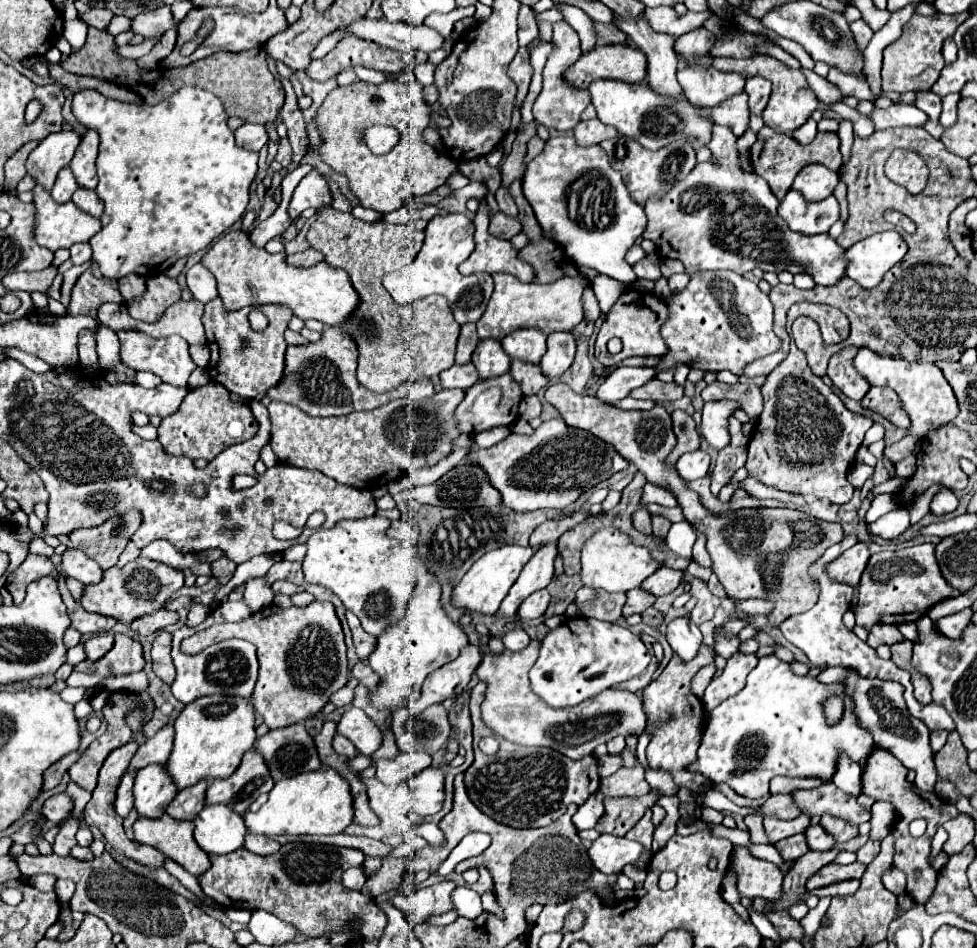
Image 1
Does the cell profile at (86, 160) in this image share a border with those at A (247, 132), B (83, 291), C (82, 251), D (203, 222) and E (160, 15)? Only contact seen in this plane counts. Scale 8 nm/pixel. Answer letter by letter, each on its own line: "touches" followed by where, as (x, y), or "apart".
A: apart
B: apart
C: apart
D: touches (97, 155)
E: apart

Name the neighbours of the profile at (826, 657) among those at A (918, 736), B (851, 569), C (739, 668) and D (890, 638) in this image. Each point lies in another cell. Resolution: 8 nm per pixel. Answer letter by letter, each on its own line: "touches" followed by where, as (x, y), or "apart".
A: touches (903, 698)
B: touches (835, 559)
C: apart
D: touches (870, 646)

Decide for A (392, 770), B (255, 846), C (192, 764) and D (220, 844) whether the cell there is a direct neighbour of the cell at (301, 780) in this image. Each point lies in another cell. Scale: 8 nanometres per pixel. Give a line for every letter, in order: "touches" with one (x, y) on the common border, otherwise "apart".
A: apart
B: touches (259, 834)
C: apart
D: touches (245, 824)

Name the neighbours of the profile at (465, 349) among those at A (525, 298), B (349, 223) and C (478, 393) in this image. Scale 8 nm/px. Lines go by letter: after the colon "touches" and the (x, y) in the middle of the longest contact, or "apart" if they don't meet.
A: touches (476, 330)
B: touches (456, 344)
C: apart

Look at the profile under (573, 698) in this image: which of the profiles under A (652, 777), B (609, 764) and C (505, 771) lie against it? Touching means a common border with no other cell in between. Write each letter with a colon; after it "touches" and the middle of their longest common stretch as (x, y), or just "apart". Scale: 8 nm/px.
A: apart
B: apart
C: apart

